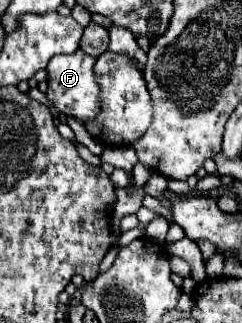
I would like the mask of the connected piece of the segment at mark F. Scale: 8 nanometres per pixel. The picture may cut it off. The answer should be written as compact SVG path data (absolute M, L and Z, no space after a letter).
M75 50L73 54L53 58L47 66L49 90L45 96L55 104L55 108L59 112L63 112L67 116L75 116L81 122L91 120L99 112L99 86L95 82L93 64L95 64L93 56L87 56L85 52Z

